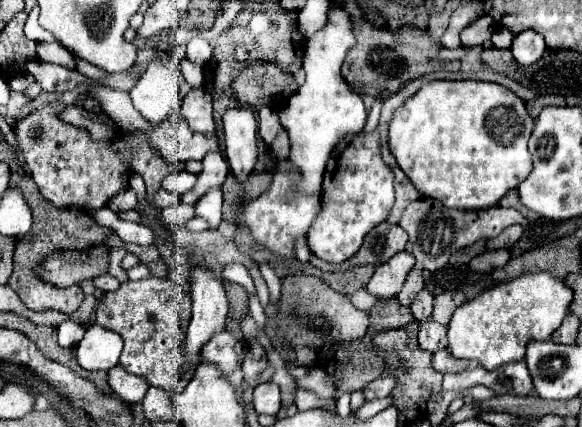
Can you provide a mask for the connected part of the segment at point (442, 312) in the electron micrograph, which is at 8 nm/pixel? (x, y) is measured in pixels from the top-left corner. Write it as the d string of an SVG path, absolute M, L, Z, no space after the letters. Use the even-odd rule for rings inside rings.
M454 290L454 292L442 292L434 298L434 310L432 310L432 320L436 320L438 324L448 324L454 310L458 306L462 306L466 302L464 294L460 290Z

